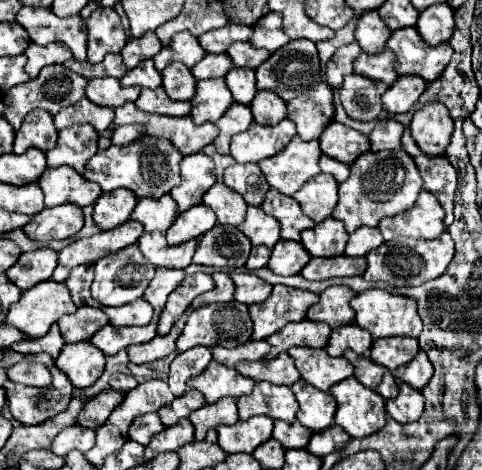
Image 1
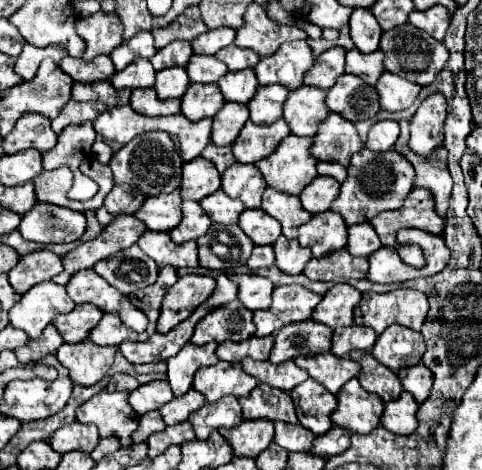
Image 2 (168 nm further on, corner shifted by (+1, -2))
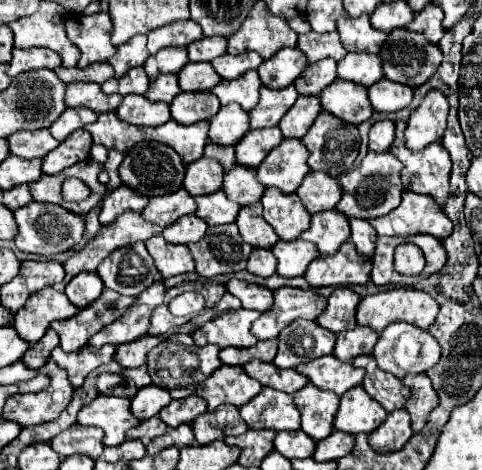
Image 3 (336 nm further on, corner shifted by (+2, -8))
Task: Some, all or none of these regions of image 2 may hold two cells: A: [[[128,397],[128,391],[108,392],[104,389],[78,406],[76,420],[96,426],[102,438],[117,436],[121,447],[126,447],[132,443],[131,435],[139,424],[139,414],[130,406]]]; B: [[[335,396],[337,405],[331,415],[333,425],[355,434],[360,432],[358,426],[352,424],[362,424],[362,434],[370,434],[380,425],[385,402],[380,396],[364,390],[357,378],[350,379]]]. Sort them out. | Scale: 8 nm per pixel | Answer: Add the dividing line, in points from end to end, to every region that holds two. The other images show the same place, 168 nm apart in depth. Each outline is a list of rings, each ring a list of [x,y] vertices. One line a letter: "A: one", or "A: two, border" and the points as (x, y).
A: one
B: one

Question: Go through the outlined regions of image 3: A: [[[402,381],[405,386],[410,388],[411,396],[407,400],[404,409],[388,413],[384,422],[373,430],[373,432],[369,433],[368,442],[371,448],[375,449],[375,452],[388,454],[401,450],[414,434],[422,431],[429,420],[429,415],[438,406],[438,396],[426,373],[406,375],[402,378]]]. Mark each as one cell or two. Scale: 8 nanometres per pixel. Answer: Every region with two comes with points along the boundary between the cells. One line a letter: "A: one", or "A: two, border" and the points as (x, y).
A: two, border (403, 409), (410, 417), (411, 429), (414, 433)

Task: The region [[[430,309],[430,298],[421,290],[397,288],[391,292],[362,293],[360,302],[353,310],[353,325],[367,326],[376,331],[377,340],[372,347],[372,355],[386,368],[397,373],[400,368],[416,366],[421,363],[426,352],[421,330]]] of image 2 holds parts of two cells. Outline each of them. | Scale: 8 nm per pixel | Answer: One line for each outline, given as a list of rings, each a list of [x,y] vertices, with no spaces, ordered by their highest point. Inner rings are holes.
[[[397,288],[391,292],[362,293],[360,302],[353,310],[353,325],[367,326],[376,331],[376,335],[382,334],[388,326],[393,324],[405,326],[415,332],[421,331],[427,319],[427,313],[430,309],[430,298],[426,297],[421,290],[411,288]]]
[[[388,326],[372,347],[372,355],[386,368],[397,373],[400,368],[421,363],[426,345],[421,331],[409,330],[405,326]]]

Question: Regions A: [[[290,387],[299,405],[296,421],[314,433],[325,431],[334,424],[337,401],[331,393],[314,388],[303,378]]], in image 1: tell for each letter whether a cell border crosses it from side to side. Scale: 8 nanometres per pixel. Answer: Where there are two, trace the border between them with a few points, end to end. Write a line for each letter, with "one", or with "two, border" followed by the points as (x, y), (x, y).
A: one

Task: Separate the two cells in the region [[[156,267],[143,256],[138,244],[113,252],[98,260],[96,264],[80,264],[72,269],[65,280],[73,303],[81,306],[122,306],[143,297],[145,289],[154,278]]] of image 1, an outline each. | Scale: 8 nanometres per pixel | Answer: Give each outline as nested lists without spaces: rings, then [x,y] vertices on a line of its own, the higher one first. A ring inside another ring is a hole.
[[[132,244],[121,251],[113,252],[94,264],[94,282],[91,295],[97,306],[122,306],[143,297],[145,289],[154,278],[156,267],[143,256],[138,244]]]
[[[80,264],[69,272],[65,284],[70,290],[75,306],[97,306],[91,295],[92,282],[94,282],[94,264]]]

